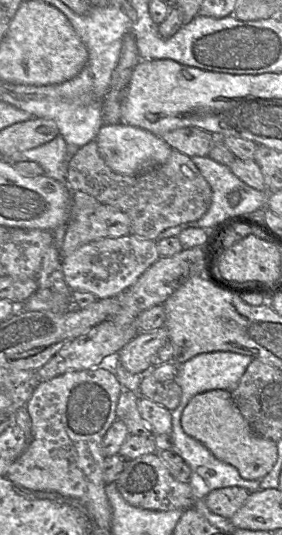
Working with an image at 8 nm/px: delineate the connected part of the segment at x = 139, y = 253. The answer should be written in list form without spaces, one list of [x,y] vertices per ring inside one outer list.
[[[127,235],[86,243],[62,257],[64,280],[72,291],[92,293],[97,300],[114,297],[133,285],[159,259],[156,241]]]

